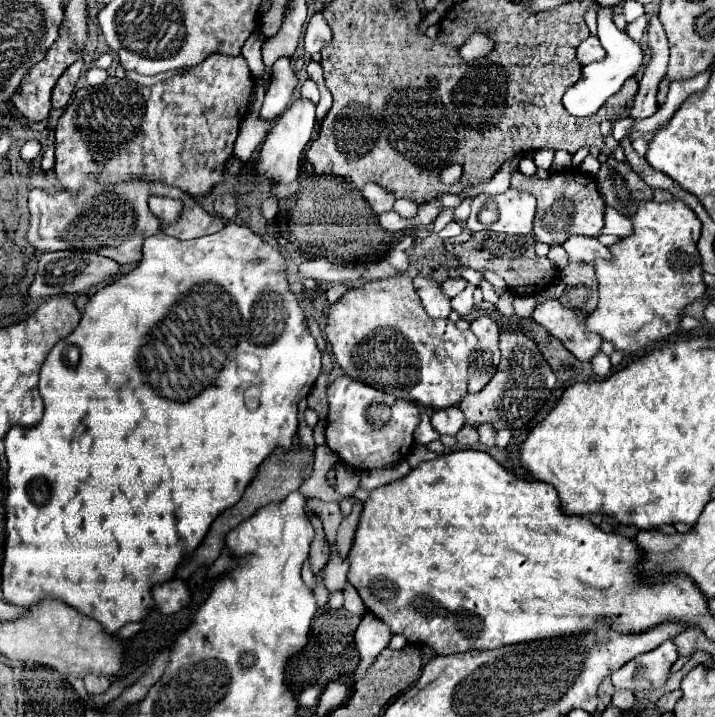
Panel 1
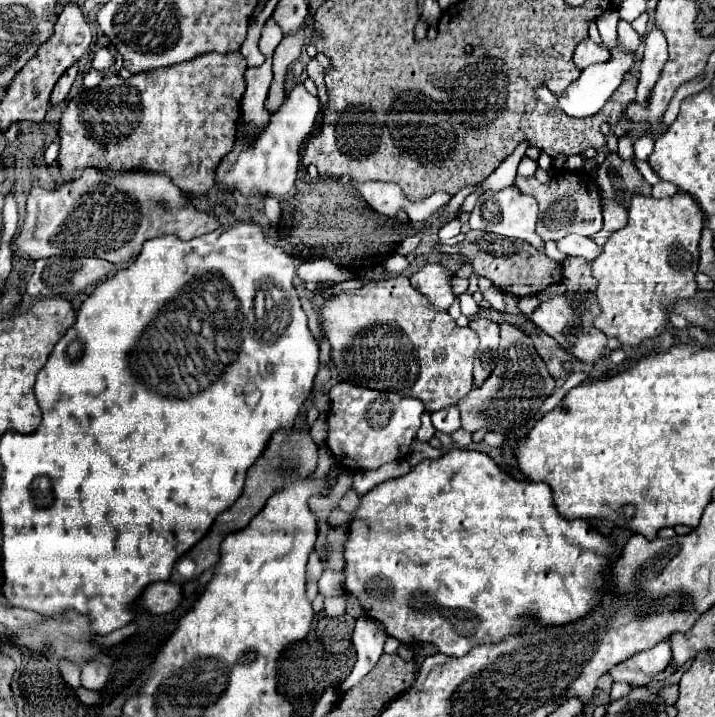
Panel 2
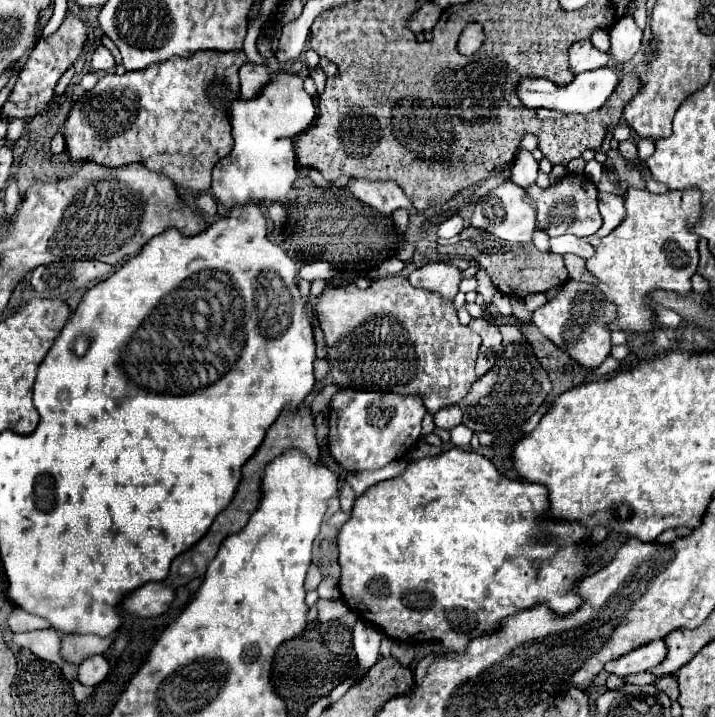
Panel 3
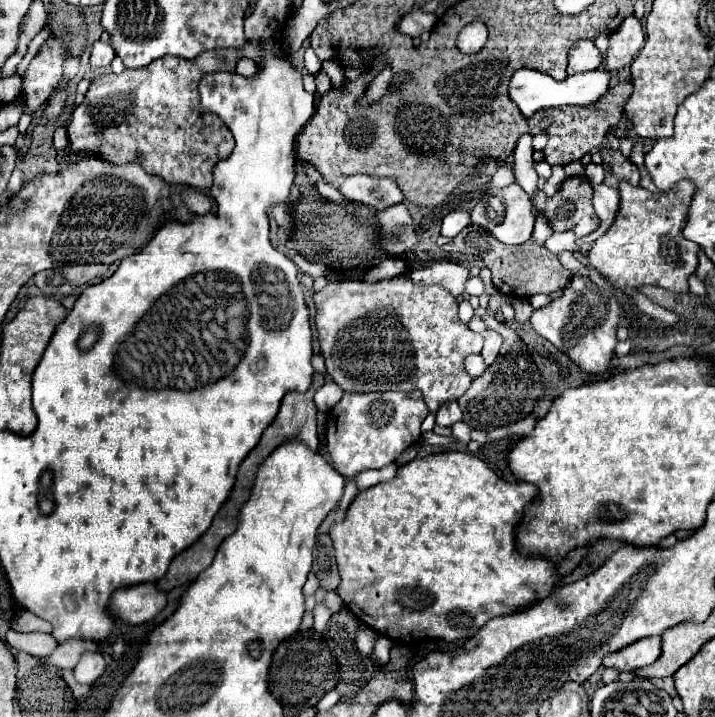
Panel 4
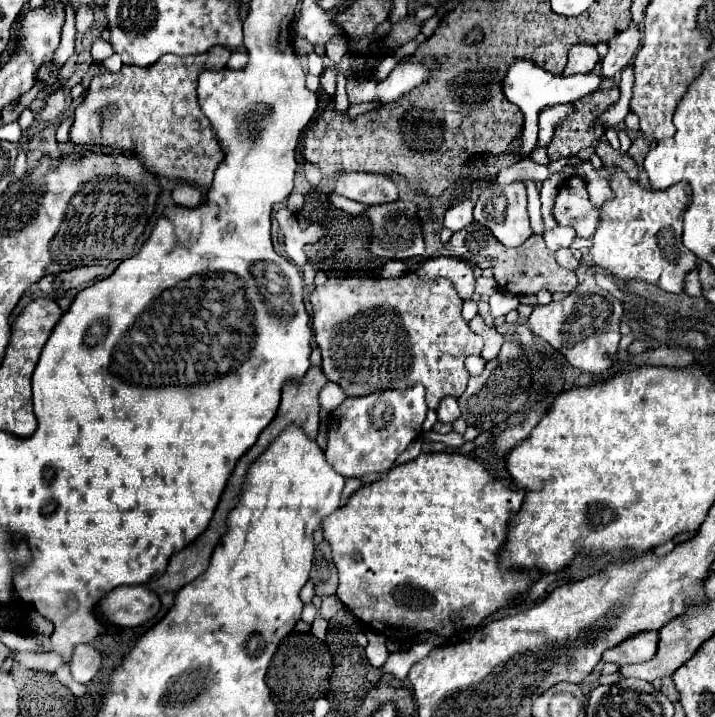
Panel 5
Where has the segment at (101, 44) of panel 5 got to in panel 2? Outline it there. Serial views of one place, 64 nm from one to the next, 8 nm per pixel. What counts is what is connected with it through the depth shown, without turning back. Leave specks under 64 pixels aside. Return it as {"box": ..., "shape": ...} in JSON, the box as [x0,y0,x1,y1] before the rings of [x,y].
{"box":[92,48,114,70],"shape":[[[100,48],[96,54],[94,54],[94,60],[92,60],[92,66],[96,68],[96,70],[108,70],[108,68],[112,68],[112,64],[114,64],[114,56],[110,54],[110,50],[108,48]]]}

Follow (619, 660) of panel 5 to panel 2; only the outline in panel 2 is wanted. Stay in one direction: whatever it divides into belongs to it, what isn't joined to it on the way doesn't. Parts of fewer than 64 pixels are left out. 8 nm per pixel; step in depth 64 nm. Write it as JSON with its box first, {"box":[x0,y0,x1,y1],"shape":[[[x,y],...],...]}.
{"box":[610,640,672,686],"shape":[[[668,640],[656,644],[656,648],[638,652],[636,656],[616,664],[616,668],[610,668],[610,676],[620,682],[628,682],[632,686],[646,686],[648,678],[662,672],[672,658],[672,650]]]}

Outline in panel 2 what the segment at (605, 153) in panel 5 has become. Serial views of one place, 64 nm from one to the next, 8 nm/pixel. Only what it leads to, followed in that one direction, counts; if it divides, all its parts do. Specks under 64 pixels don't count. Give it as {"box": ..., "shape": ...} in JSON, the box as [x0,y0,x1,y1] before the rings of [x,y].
{"box":[596,154,650,208],"shape":[[[608,154],[602,166],[598,168],[596,178],[598,190],[604,198],[616,200],[624,208],[628,208],[630,198],[634,194],[650,196],[650,184],[640,176],[638,168],[632,160],[622,160],[618,154]]]}

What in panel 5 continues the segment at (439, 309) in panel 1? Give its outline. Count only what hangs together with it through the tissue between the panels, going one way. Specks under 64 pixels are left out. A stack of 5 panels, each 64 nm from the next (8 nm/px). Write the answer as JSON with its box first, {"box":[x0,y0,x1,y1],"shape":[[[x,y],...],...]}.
{"box":[418,258,476,300],"shape":[[[430,258],[418,268],[420,278],[448,278],[456,286],[462,300],[472,298],[476,276],[472,274],[472,266],[466,260],[458,258]]]}

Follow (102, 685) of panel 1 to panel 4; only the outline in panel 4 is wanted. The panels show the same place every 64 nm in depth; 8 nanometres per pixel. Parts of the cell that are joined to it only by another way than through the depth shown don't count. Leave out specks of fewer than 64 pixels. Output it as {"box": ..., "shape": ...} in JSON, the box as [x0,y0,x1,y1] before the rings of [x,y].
{"box":[74,652,106,684],"shape":[[[84,652],[80,656],[80,662],[74,668],[74,676],[80,684],[92,684],[106,668],[106,662],[102,654],[98,652]]]}

